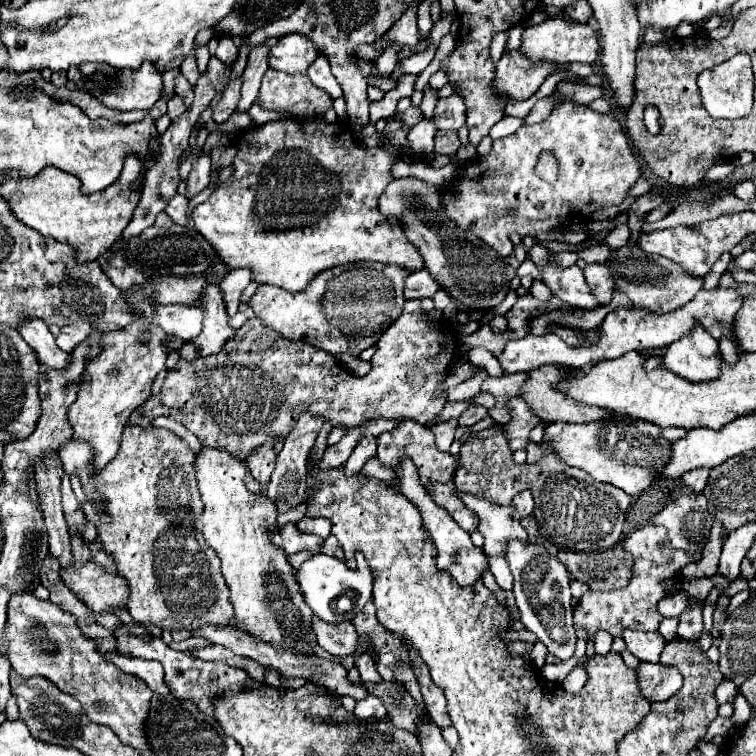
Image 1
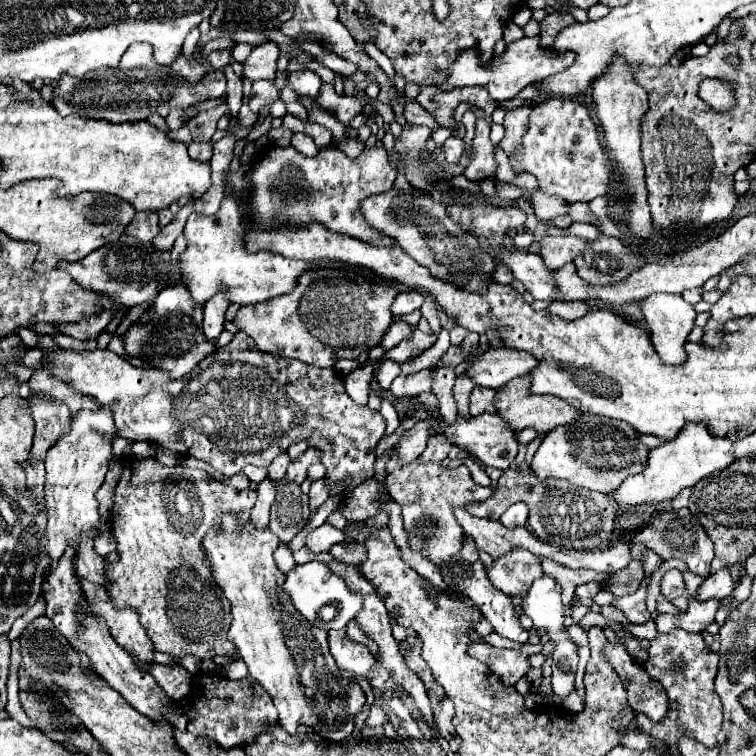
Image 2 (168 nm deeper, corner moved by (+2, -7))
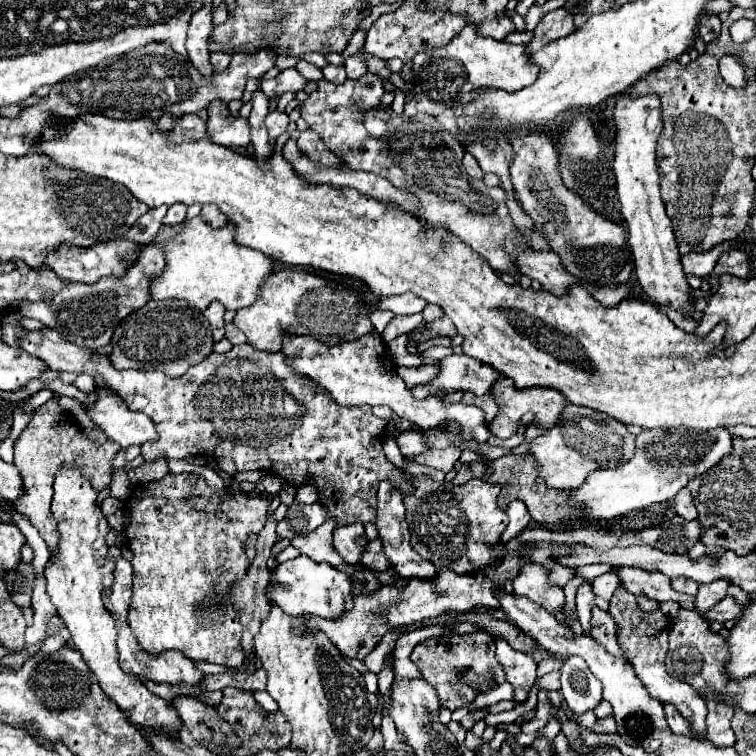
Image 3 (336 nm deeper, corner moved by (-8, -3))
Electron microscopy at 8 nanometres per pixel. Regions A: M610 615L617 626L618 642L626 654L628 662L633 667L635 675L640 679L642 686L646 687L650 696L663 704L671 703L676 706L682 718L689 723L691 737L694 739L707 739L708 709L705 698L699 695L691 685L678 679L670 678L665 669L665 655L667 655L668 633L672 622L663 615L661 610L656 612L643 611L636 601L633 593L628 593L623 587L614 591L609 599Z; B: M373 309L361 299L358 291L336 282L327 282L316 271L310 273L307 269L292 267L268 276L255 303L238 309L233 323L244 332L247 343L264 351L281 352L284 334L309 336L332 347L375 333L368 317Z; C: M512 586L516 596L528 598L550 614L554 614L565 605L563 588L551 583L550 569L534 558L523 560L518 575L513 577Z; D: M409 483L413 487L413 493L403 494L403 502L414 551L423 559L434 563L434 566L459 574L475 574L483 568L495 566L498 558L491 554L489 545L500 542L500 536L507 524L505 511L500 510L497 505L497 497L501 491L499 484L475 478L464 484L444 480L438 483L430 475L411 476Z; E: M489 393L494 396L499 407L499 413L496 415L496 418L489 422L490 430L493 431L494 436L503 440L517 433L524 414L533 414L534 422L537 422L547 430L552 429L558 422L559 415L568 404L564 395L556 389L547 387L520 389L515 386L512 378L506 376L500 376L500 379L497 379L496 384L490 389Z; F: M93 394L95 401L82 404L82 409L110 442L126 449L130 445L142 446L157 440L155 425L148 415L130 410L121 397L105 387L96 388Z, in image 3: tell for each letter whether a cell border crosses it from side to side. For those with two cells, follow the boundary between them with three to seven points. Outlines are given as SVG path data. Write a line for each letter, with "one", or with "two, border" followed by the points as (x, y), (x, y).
A: one
B: one
C: one
D: one
E: one
F: one

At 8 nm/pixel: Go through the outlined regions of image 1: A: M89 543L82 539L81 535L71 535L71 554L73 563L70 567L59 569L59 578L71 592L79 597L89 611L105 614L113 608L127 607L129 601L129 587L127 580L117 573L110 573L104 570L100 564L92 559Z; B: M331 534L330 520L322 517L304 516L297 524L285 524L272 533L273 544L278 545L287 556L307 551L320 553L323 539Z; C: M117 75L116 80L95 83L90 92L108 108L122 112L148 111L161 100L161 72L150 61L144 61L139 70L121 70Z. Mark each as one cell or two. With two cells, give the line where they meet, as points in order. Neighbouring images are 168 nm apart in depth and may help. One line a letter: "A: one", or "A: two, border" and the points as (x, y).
A: one
B: two, border (294, 525), (301, 531), (315, 534), (322, 539)
C: one

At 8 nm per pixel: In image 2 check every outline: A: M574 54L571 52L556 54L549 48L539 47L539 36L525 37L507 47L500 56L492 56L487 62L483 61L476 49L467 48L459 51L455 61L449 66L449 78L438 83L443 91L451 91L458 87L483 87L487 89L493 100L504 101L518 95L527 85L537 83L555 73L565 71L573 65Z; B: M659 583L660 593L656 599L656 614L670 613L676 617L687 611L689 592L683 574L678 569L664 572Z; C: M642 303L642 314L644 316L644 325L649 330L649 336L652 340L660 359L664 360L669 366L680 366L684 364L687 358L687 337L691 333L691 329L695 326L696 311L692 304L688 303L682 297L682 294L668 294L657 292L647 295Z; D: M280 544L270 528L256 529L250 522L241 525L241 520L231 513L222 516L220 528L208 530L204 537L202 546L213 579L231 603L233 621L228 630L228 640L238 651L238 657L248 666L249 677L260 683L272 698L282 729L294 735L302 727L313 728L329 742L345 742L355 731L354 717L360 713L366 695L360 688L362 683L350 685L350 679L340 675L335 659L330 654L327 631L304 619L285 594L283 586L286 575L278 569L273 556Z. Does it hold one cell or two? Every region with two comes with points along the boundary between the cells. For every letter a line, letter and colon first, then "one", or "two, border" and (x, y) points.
A: one
B: two, border (660, 594), (663, 594), (682, 612)
C: one
D: one

